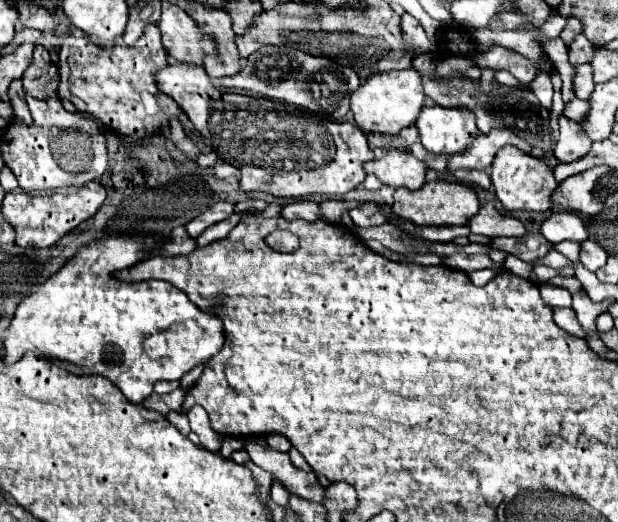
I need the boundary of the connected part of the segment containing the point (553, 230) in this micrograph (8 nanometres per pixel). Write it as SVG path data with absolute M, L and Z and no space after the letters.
M561 211L561 213L553 213L543 225L541 225L541 233L547 241L551 243L559 243L559 241L575 241L575 243L583 243L589 237L587 225L583 223L583 219L573 213L573 211Z

